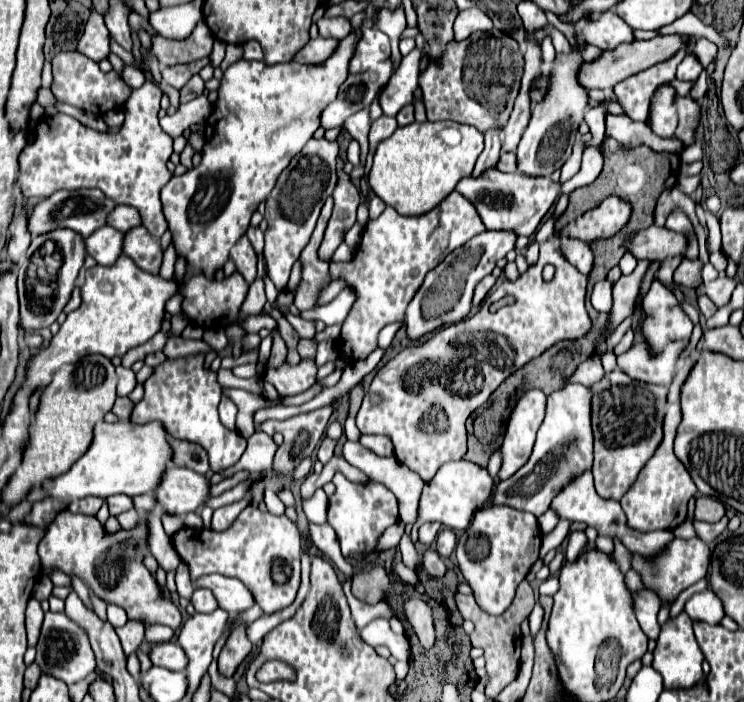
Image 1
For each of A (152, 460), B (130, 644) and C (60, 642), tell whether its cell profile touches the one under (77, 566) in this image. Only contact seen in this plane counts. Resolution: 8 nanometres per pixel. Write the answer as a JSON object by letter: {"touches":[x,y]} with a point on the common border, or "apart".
{"A":{"touches":[54,516]},"B":{"touches":[138,621]},"C":"apart"}

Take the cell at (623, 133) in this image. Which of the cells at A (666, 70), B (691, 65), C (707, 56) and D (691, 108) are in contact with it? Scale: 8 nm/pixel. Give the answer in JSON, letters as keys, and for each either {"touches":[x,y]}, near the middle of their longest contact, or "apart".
{"A":{"touches":[633,119]},"B":"apart","C":"apart","D":{"touches":[679,140]}}

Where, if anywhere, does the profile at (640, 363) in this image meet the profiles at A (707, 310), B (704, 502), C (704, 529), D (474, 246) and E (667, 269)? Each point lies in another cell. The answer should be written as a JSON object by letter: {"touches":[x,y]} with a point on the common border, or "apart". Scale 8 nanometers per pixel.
{"A":"apart","B":"apart","C":"apart","D":"apart","E":"apart"}

